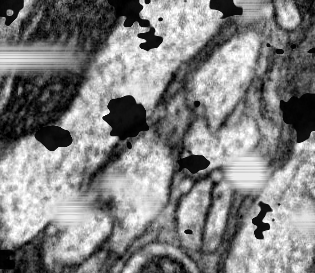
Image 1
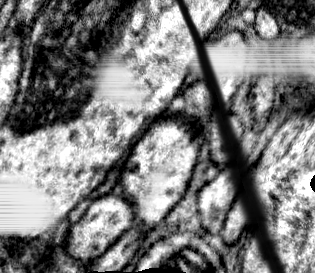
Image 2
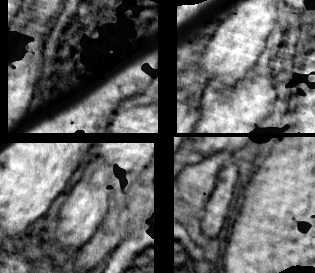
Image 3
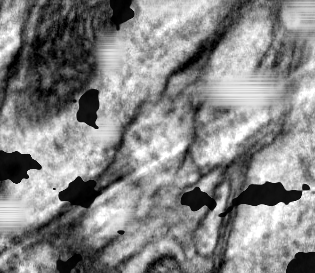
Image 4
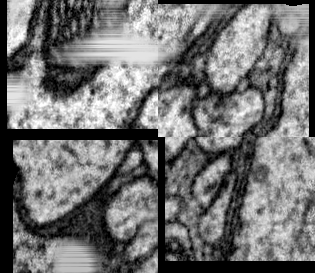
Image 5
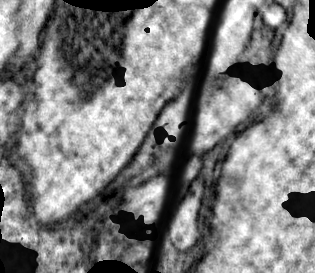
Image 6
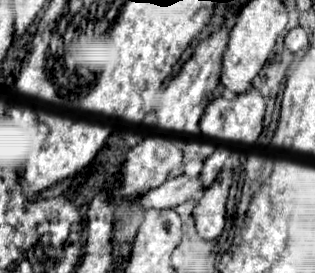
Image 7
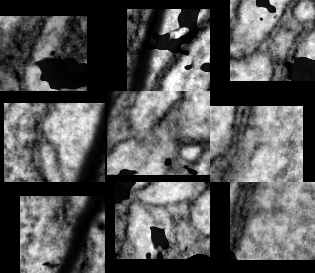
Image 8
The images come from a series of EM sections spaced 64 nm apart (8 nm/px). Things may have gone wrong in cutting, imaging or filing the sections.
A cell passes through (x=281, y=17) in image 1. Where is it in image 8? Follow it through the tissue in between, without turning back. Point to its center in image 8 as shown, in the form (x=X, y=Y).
(x=305, y=13)

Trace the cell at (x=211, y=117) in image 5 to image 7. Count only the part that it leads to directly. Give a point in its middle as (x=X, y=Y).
(x=228, y=129)

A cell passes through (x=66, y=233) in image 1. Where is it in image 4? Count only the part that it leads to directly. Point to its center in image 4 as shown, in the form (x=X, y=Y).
(x=107, y=216)

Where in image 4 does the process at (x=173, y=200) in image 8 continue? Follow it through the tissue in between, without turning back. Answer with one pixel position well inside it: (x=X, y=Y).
(x=139, y=233)

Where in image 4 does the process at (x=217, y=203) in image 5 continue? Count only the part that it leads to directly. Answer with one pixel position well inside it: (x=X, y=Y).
(x=206, y=242)

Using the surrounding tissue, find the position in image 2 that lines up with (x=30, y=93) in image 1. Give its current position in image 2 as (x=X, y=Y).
(x=47, y=86)

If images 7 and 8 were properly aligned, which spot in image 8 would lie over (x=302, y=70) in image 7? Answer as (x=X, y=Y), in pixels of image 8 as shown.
(x=311, y=38)

